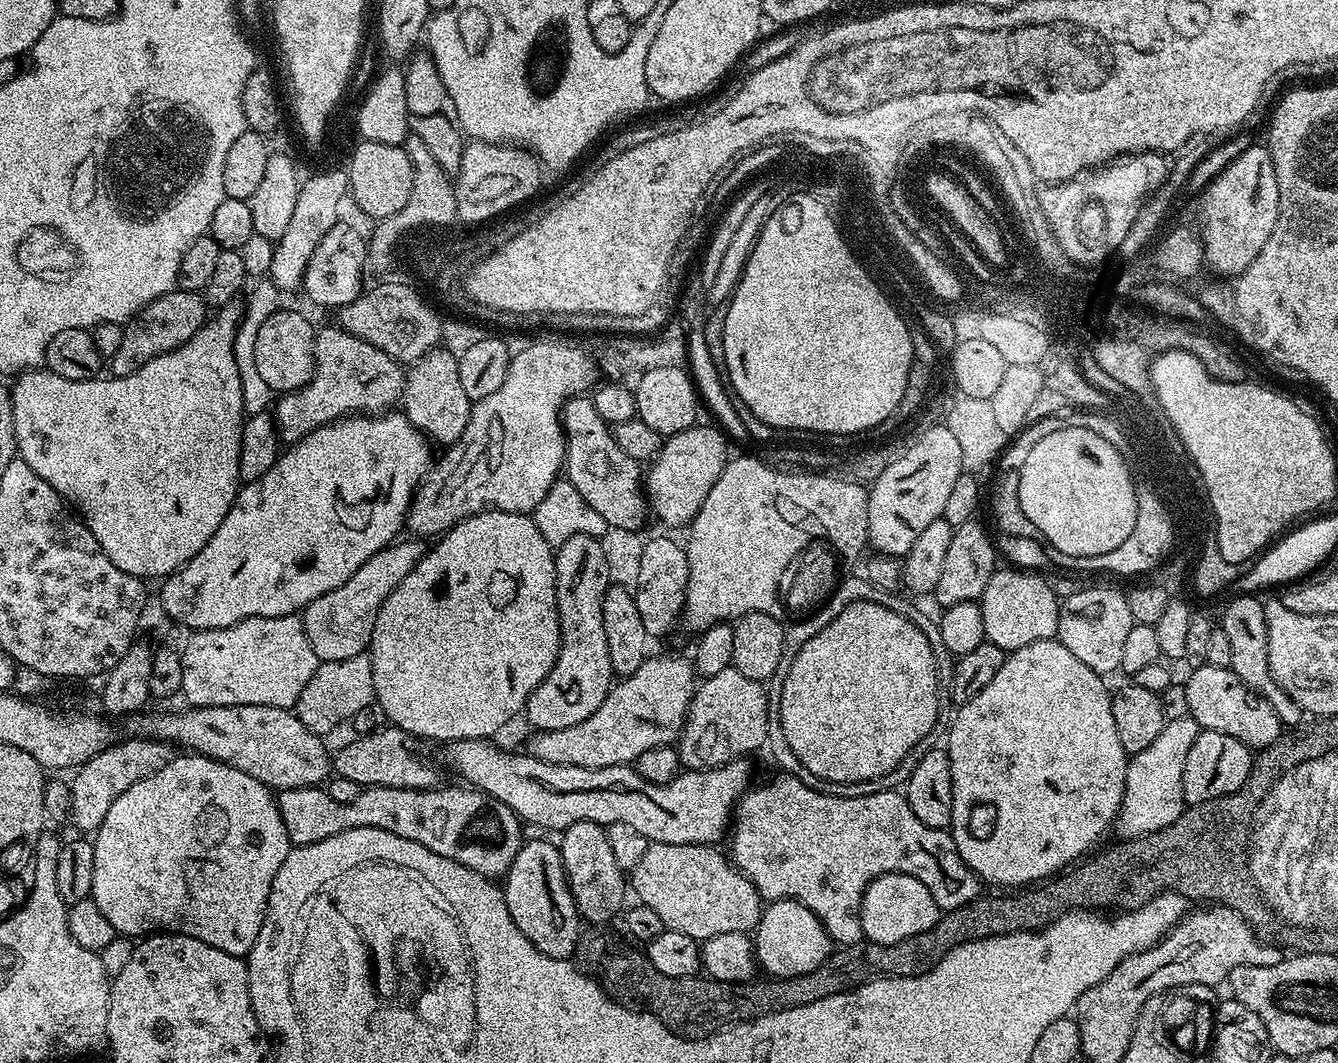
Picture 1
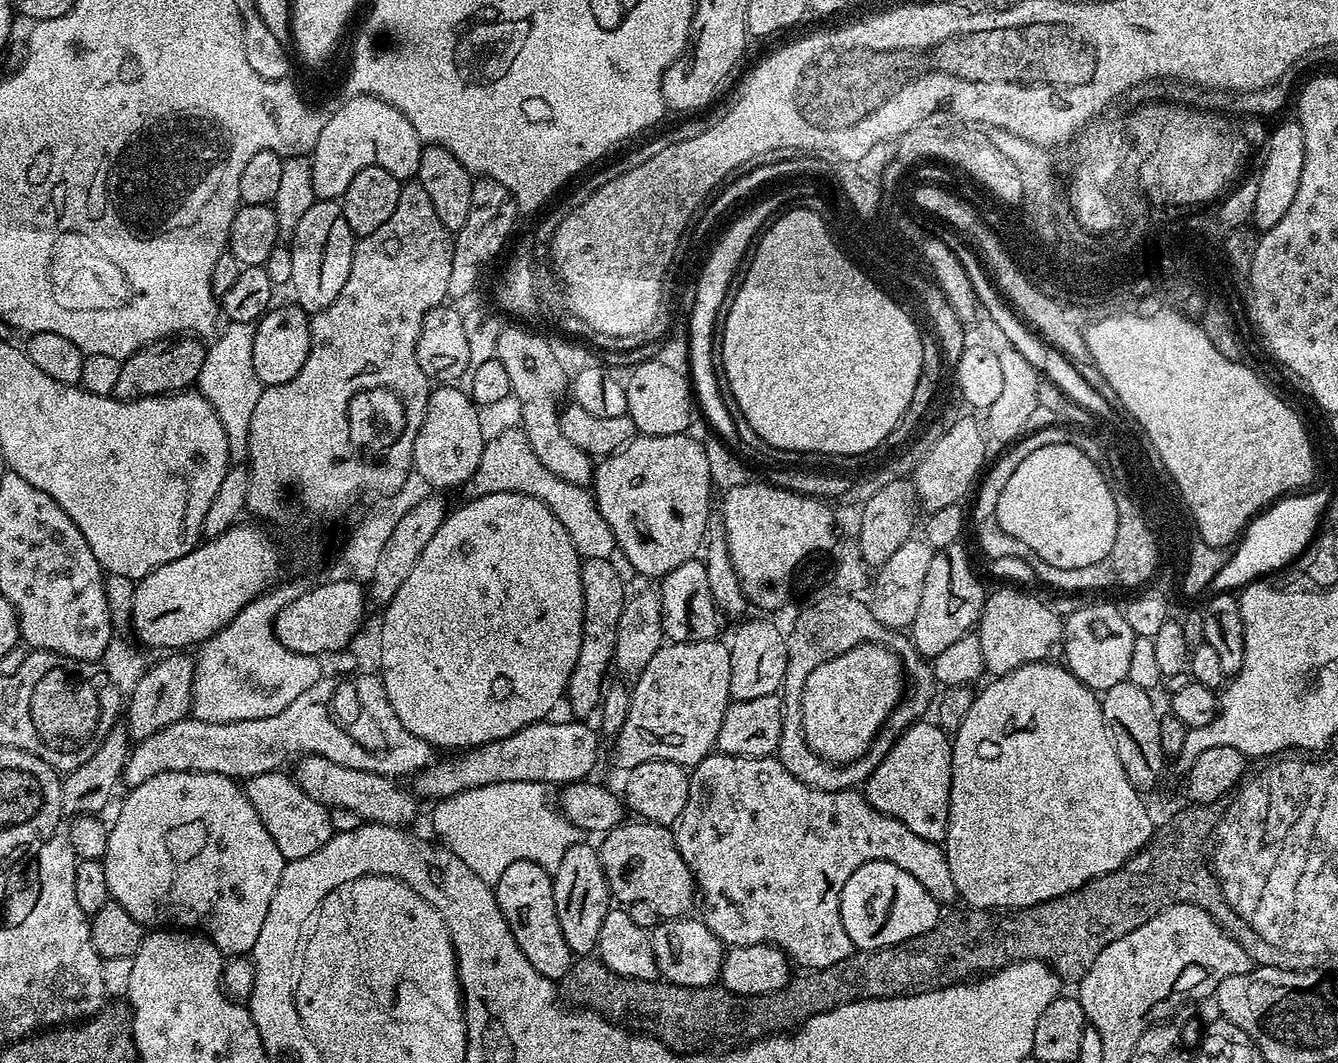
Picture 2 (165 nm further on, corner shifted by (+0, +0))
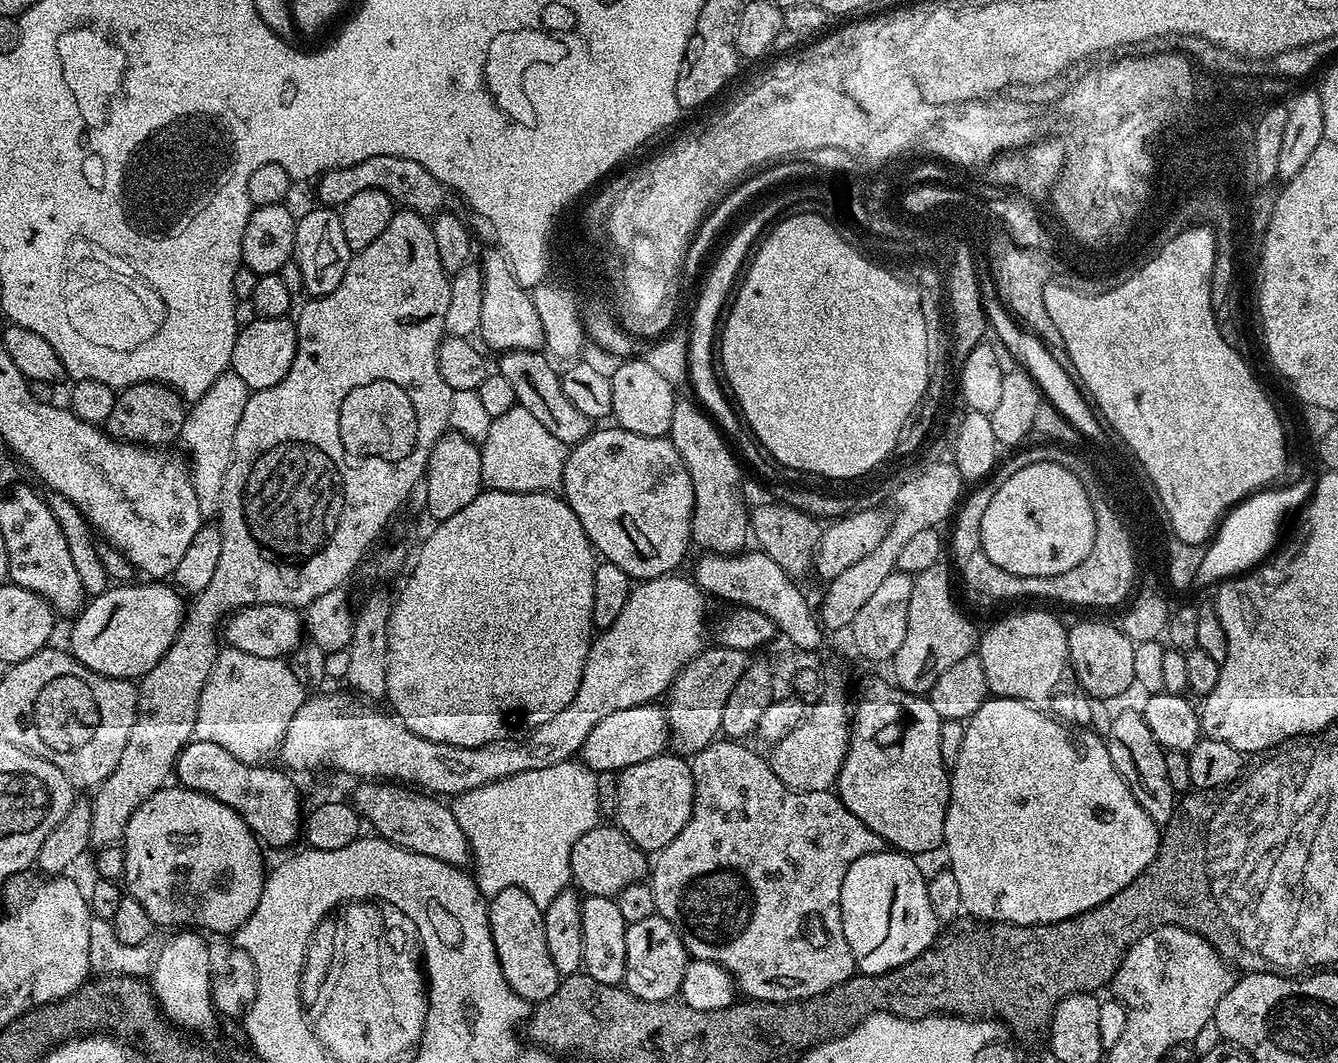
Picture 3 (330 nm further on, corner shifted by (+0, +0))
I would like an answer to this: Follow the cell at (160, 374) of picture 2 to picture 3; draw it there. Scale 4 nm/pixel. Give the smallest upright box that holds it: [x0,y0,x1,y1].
[106,382,186,446]

